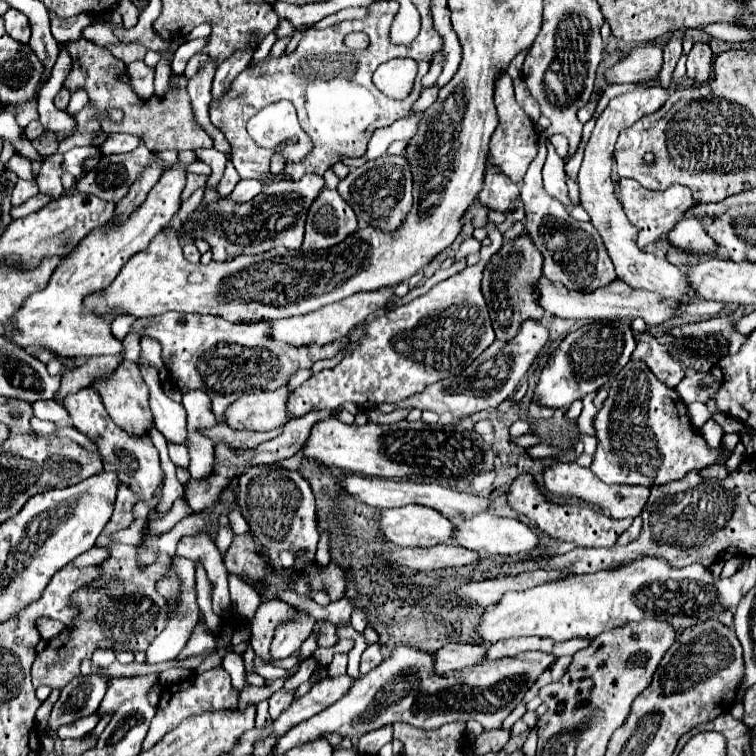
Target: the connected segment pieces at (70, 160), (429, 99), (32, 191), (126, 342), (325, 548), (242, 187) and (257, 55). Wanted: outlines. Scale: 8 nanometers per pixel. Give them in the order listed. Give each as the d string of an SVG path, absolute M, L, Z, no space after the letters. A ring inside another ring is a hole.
M74 147L70 149L66 155L64 155L64 161L62 161L62 171L78 177L80 171L82 171L82 165L88 157L92 155L100 155L100 149L98 147Z
M435 84L421 93L418 100L414 103L410 113L414 113L416 111L426 111L430 105L432 105L438 97L440 88L437 87Z
M18 179L16 187L14 187L14 193L12 193L12 205L22 205L24 201L28 201L28 199L34 197L34 195L38 195L38 187L36 187L36 183Z
M128 333L122 343L124 345L123 358L136 362L141 351L139 336L136 333Z
M332 531L320 533L318 551L316 551L316 563L318 565L328 565L330 563L330 541L332 541Z
M242 179L236 185L236 189L230 193L230 199L234 203L246 203L246 201L254 199L260 191L262 191L262 185L256 179Z
M272 31L260 45L258 45L258 49L254 51L254 55L252 55L252 59L250 59L250 63L248 63L248 67L252 67L254 63L260 63L262 59L266 59L268 57L268 53L270 53L270 47L274 45L274 41L276 41L276 33Z

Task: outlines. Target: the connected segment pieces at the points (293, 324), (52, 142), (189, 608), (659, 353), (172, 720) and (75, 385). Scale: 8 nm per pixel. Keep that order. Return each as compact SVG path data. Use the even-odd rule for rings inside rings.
M380 287L378 291L360 291L360 293L354 293L354 295L342 299L338 303L322 307L314 313L300 315L300 317L290 317L290 319L278 319L278 321L272 323L270 335L274 339L280 339L280 341L286 341L286 343L292 343L292 345L310 345L310 343L326 345L326 343L332 343L336 339L342 339L342 337L350 335L350 331L358 323L362 323L364 319L374 315L378 309L384 309L392 297L394 297L392 287Z
M44 131L38 139L32 139L32 145L34 145L34 149L36 149L38 153L50 155L50 153L54 153L56 147L58 147L58 133L54 133L54 131Z
M172 557L174 571L180 581L178 603L170 613L170 621L166 629L154 639L154 643L146 651L148 663L176 659L186 647L198 625L198 603L196 603L196 577L194 577L194 561L186 557Z
M648 331L634 333L634 339L636 339L636 349L632 359L646 361L646 365L654 371L654 375L668 387L676 387L684 379L684 369L680 367L680 363L676 363L670 357L666 347L660 345L652 333Z
M202 674L194 675L194 679L184 679L178 685L178 691L164 691L158 703L158 711L150 723L148 735L142 743L142 751L148 751L166 735L166 731L172 731L178 727L182 719L188 719L192 715L202 715L204 711L234 711L238 707L238 691L234 691L230 683L229 674Z
M94 357L94 359L86 359L76 369L64 371L62 381L60 381L60 389L58 389L58 393L56 393L54 399L62 401L66 397L66 393L74 393L78 389L90 387L92 381L96 379L96 375L102 375L102 373L106 375L106 371L110 371L108 367L116 365L120 361L122 361L120 357Z

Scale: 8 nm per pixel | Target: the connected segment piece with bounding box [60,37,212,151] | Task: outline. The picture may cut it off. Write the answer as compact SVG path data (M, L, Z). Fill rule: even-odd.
M86 37L60 43L60 47L66 49L68 55L72 57L72 69L64 81L64 87L70 93L76 93L78 89L84 89L88 93L90 103L98 111L98 121L102 123L102 127L110 127L112 133L130 133L142 137L150 151L160 151L160 149L194 151L198 147L212 147L212 139L208 137L208 133L194 121L190 97L186 95L186 77L176 75L174 79L178 79L178 83L174 83L174 87L170 87L168 83L168 91L164 93L164 97L154 93L150 99L138 99L138 95L134 95L134 89L126 79L126 63L114 57L108 49L88 41ZM114 109L124 113L122 121L118 123L110 121L110 111Z

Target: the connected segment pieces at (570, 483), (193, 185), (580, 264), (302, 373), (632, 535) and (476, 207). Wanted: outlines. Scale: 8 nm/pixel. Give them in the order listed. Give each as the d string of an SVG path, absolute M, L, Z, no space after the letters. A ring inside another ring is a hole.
M554 463L552 467L546 467L544 473L544 489L552 495L562 495L562 497L576 497L588 505L600 507L606 515L614 519L624 519L624 517L636 517L640 515L650 489L648 487L630 487L630 485L606 485L602 483L588 467L580 467L576 463Z
M188 173L188 183L186 183L186 187L184 187L184 191L182 191L182 203L186 201L186 199L190 199L190 195L196 191L196 189L200 189L200 187L204 187L206 185L206 175L196 175L196 173Z
M544 141L538 143L538 153L534 161L530 163L522 187L520 187L520 197L526 207L526 231L534 239L536 247L544 255L544 275L550 281L560 281L568 289L576 291L594 291L602 285L608 285L610 281L616 279L614 275L614 265L610 263L610 255L606 255L606 247L602 247L602 239L598 239L598 231L590 227L590 223L560 223L560 205L556 199L546 195L542 187L542 167L546 161L546 145Z
M310 369L298 370L289 379L288 386L290 387L290 390L293 391L297 387L299 387L302 384L302 382L308 380L311 376L312 376L312 371Z
M636 517L634 523L632 523L632 525L618 537L618 545L626 545L626 543L634 541L634 539L640 535L640 531L642 531L642 519Z
M476 201L466 213L472 215L472 227L486 227L486 223L488 223L488 213L490 213L488 207L482 207L482 205Z

